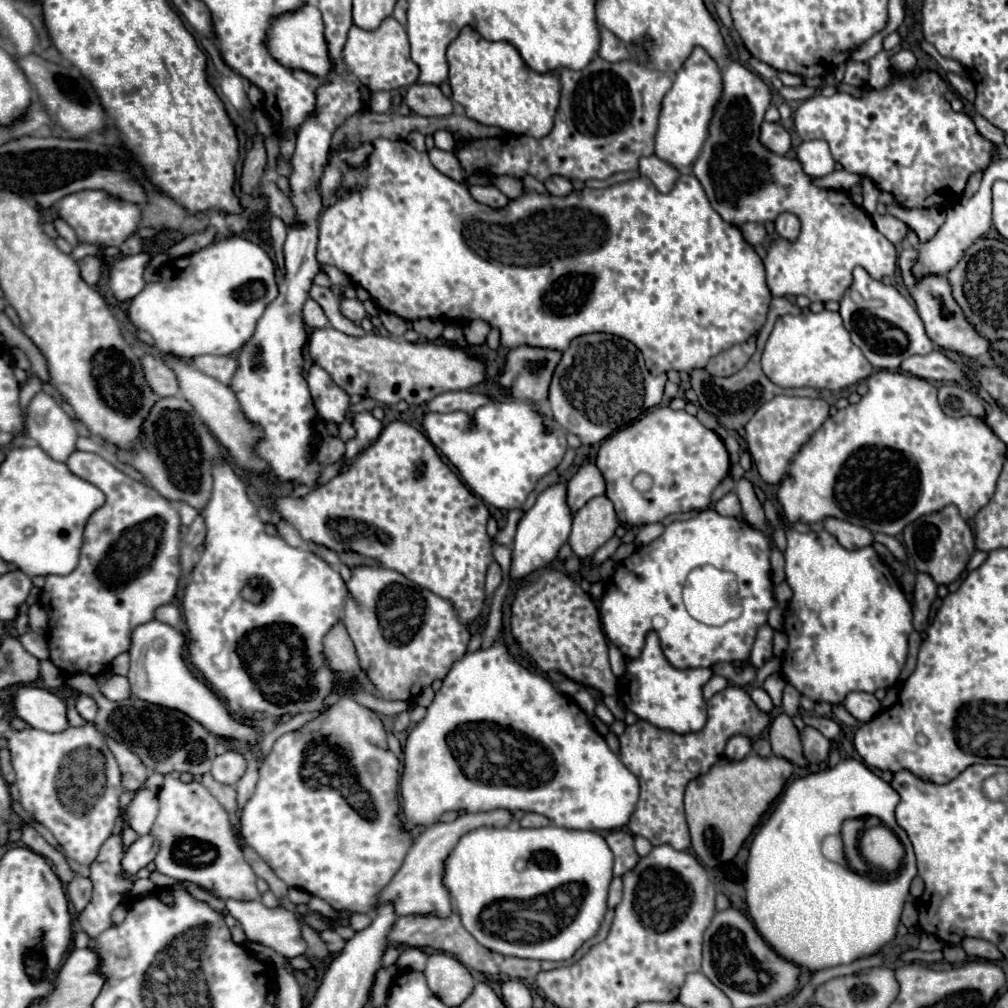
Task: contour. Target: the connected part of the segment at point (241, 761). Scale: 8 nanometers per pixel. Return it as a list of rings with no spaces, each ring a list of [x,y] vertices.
[[[226,751],[214,759],[210,775],[218,783],[236,785],[238,779],[244,775],[244,771],[246,771],[246,759],[236,751]]]

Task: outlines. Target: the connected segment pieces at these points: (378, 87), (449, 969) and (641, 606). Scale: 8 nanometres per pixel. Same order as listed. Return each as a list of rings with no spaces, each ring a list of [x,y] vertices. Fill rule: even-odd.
[[[388,17],[376,31],[364,31],[352,25],[348,41],[344,45],[344,63],[358,77],[358,81],[372,91],[392,91],[398,87],[410,87],[420,75],[420,67],[410,57],[410,43],[406,29],[394,19]]]
[[[432,953],[428,957],[424,977],[430,991],[448,1007],[458,1007],[474,989],[470,971],[448,953]]]
[[[704,509],[696,517],[686,521],[670,523],[664,533],[654,539],[652,543],[638,547],[634,555],[626,557],[618,567],[608,583],[604,597],[600,601],[600,619],[606,637],[622,651],[624,657],[636,659],[640,655],[640,647],[644,647],[644,635],[648,631],[656,631],[662,643],[662,651],[666,659],[676,669],[696,669],[696,667],[712,667],[714,663],[734,663],[746,661],[750,657],[752,643],[756,639],[756,631],[766,623],[768,611],[776,605],[772,597],[772,581],[770,581],[770,545],[768,535],[750,527],[744,519],[738,517],[722,517],[714,509]],[[714,565],[724,571],[732,571],[736,575],[738,591],[736,599],[742,605],[742,613],[738,619],[724,623],[722,627],[710,627],[696,619],[692,619],[682,603],[682,587],[688,573],[696,567]]]

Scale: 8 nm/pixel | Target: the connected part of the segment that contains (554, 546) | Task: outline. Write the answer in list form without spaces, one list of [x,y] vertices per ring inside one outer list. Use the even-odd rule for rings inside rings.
[[[562,483],[550,485],[546,491],[538,495],[536,505],[518,523],[518,531],[516,531],[514,545],[512,545],[510,579],[520,583],[532,573],[546,569],[556,559],[560,547],[566,543],[570,535],[570,523],[572,523],[572,515],[566,505],[566,485]]]

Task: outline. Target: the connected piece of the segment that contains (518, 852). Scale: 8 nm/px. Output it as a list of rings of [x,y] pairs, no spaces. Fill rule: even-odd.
[[[546,825],[546,827],[538,827],[538,829],[524,829],[524,827],[480,827],[470,831],[468,835],[464,835],[458,845],[454,847],[454,851],[450,853],[448,861],[446,861],[446,875],[444,875],[444,885],[448,887],[448,891],[452,893],[452,897],[456,899],[456,911],[464,923],[464,929],[482,945],[488,947],[494,953],[502,953],[502,955],[512,955],[512,957],[522,957],[522,959],[546,959],[546,961],[564,961],[570,959],[574,955],[574,951],[590,937],[596,935],[600,921],[606,913],[606,897],[608,897],[608,885],[612,881],[612,861],[610,861],[610,847],[606,845],[604,837],[600,833],[594,831],[576,831],[576,829],[564,829],[564,827],[556,827],[556,825]],[[576,885],[576,893],[580,891],[580,899],[576,895],[576,903],[580,907],[572,907],[572,919],[558,919],[556,915],[548,915],[544,913],[544,919],[538,919],[540,913],[530,909],[530,901],[536,901],[540,897],[554,897],[554,891],[560,891],[564,887]]]

